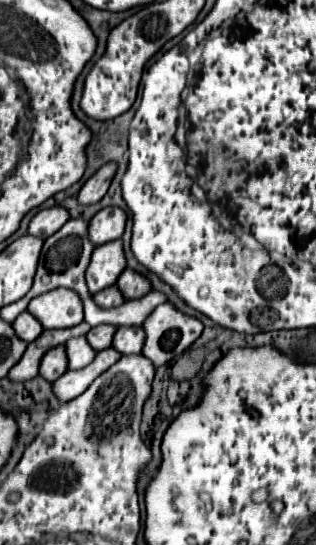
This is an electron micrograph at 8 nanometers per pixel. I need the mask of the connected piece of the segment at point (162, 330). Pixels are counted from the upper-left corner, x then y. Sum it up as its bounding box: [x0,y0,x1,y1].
[142,302,202,368]

